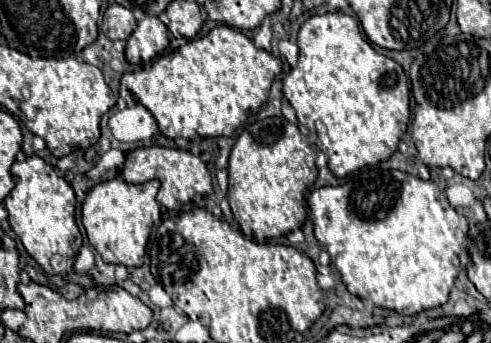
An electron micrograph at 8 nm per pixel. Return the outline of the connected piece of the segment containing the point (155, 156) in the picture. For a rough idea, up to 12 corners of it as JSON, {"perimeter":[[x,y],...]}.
{"perimeter":[[173,147],[133,149],[127,183],[159,179],[157,201],[179,209],[213,193],[207,165]]}

